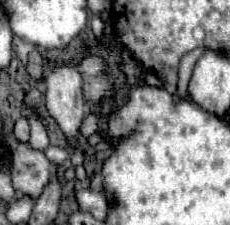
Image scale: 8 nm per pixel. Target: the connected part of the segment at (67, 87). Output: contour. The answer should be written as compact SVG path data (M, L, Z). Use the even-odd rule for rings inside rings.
M61 62L49 72L49 76L45 78L45 86L49 114L67 138L77 136L81 120L85 116L81 72L73 64Z

